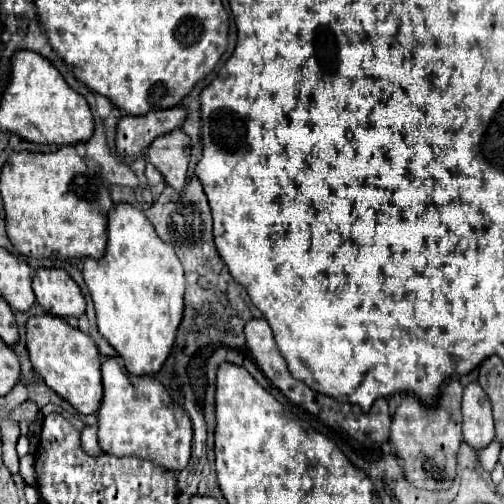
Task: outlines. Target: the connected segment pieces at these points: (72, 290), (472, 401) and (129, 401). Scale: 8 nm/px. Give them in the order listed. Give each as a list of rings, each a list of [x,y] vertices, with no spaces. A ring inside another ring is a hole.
[[[37,268],[33,276],[33,292],[43,310],[51,316],[79,318],[85,312],[83,292],[63,268]]]
[[[477,382],[465,386],[463,392],[463,440],[473,448],[485,448],[495,438],[493,412],[487,394]]]
[[[117,356],[101,360],[103,400],[97,410],[97,438],[107,454],[139,456],[171,472],[181,472],[191,456],[191,420],[171,400],[165,386],[151,376],[131,376]]]

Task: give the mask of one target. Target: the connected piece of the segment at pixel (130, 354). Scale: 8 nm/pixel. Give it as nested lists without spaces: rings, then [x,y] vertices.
[[[119,202],[107,216],[107,246],[101,260],[85,258],[83,260],[83,280],[91,292],[95,312],[97,312],[97,326],[105,340],[117,350],[123,358],[125,368],[131,374],[153,374],[159,372],[169,350],[173,346],[173,338],[177,326],[183,316],[183,268],[169,244],[165,244],[153,224],[131,204]]]

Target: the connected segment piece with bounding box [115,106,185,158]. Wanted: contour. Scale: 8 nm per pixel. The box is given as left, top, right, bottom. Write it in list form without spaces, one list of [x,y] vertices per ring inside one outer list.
[[[183,106],[155,110],[143,116],[123,116],[115,132],[115,148],[119,156],[137,158],[161,134],[171,132],[183,124]]]

